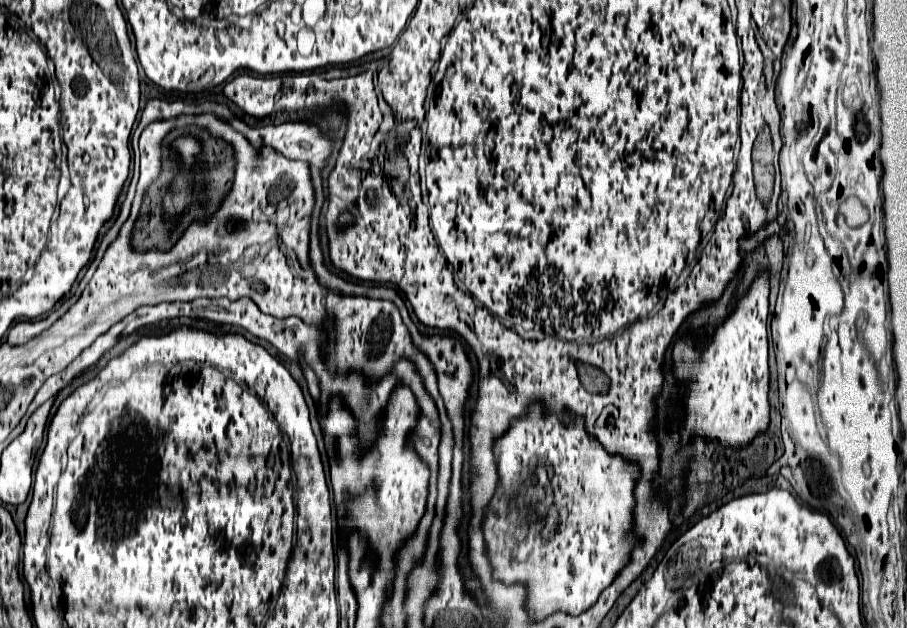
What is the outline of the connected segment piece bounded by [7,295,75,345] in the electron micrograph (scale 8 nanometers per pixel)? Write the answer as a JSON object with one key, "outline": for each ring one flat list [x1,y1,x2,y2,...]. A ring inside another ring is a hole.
{"outline":[[71,295,69,299,65,299,65,301,63,301,59,307,55,307,45,319,37,319,37,321,19,321,17,325,13,325,13,327,9,329,7,341,9,341,11,345,21,345,21,343,27,343,27,341,29,341,31,337,35,337,37,333,41,333,41,329,51,327,51,323,53,323,57,317,61,317,61,313,65,313,67,305,71,305,73,297,75,297,75,295]]}

